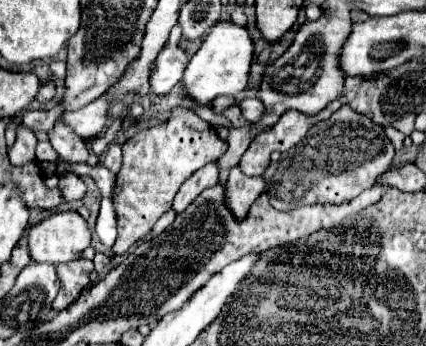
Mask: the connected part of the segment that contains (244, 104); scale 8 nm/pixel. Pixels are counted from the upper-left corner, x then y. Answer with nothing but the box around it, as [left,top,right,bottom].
[241,96,263,122]

